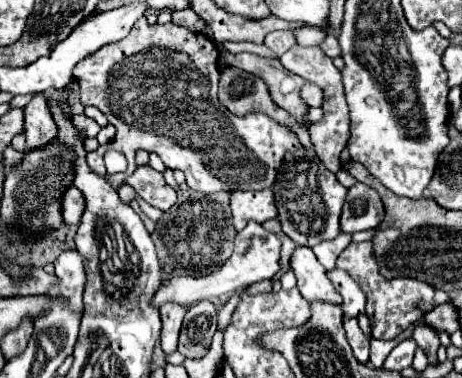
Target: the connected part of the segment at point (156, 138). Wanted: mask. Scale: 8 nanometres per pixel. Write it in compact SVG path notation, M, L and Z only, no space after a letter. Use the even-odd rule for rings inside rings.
M140 19L134 23L128 37L108 43L84 57L74 67L74 79L80 85L80 101L104 111L108 121L116 127L112 143L99 146L94 153L86 155L88 167L118 189L136 169L136 149L146 149L148 153L158 153L166 167L184 171L188 187L200 193L236 189L260 191L272 187L284 155L296 153L302 149L302 143L290 127L262 113L236 117L220 105L216 97L218 55L220 51L216 43L202 33L194 33L172 23L150 27L146 19ZM168 59L186 59L186 63L182 63L182 67L174 67ZM162 79L166 79L164 85L158 85L156 81ZM108 149L116 149L126 155L128 167L124 173L104 173L102 155ZM204 153L208 153L208 165L204 163Z

